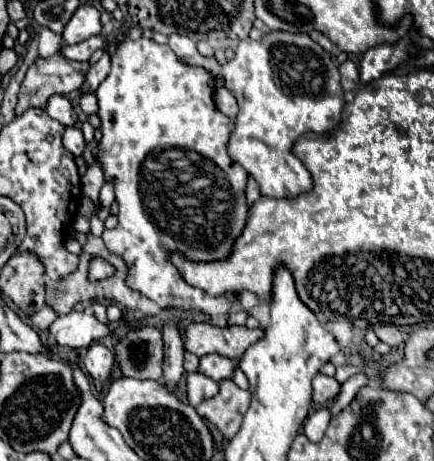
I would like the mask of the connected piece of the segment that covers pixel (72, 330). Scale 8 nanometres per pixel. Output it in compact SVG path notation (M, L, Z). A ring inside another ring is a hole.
M73 310L65 316L57 316L49 328L49 334L59 346L89 348L93 340L105 338L109 328L101 324L93 314L87 314L87 310Z

